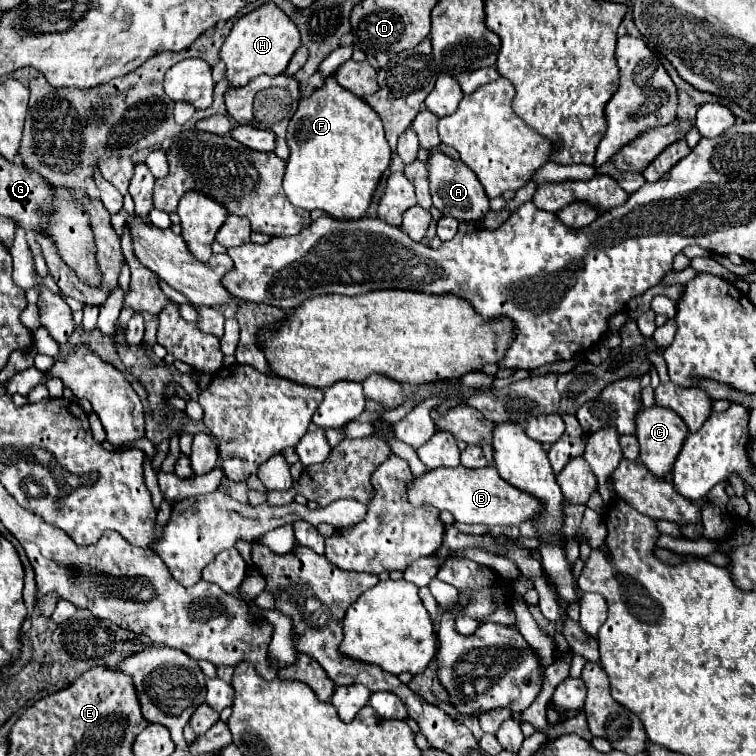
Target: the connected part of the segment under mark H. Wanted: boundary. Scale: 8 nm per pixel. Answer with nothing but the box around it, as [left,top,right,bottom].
[219,4,301,88]

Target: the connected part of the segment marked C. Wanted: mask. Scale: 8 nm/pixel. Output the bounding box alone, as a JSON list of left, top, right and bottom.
[635,406,689,476]

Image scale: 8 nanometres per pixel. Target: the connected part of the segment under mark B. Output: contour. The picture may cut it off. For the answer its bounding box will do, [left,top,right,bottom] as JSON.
[409,466,543,526]

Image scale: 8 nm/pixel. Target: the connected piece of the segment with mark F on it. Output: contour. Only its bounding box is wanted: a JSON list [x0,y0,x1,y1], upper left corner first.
[283,76,391,220]

